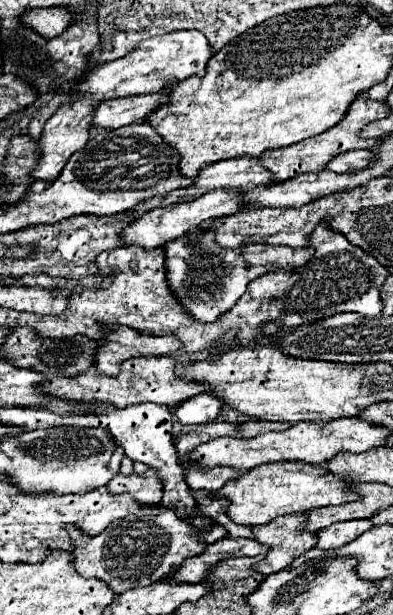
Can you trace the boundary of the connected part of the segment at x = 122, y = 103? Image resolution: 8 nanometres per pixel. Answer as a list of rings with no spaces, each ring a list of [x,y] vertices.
[[[167,92],[141,94],[135,98],[119,98],[111,102],[99,102],[95,108],[93,126],[99,128],[121,128],[133,122],[143,122],[161,102],[167,102]]]

